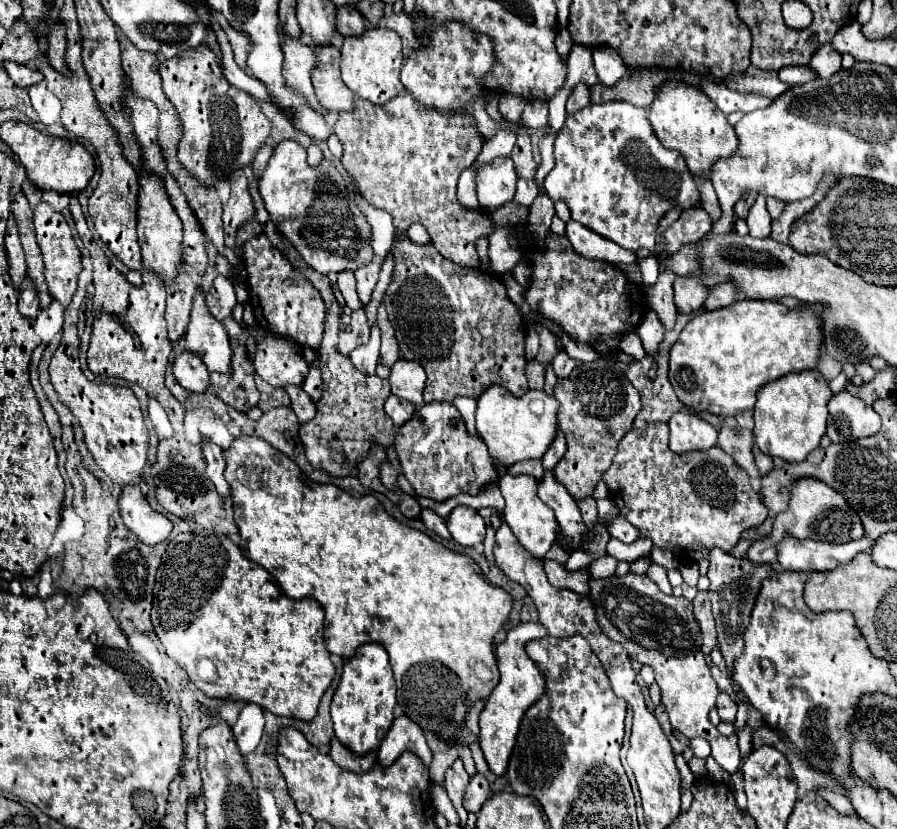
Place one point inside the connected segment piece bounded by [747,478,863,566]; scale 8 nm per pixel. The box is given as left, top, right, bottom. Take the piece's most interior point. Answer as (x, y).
(816, 511)

